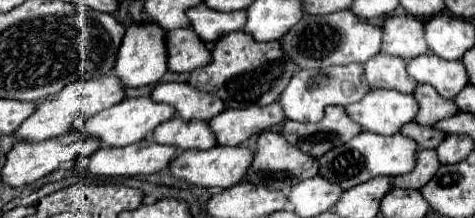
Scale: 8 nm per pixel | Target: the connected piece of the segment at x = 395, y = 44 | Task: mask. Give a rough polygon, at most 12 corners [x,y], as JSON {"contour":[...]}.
{"contour":[[422,20],[382,22],[380,52],[404,60],[426,52]]}

